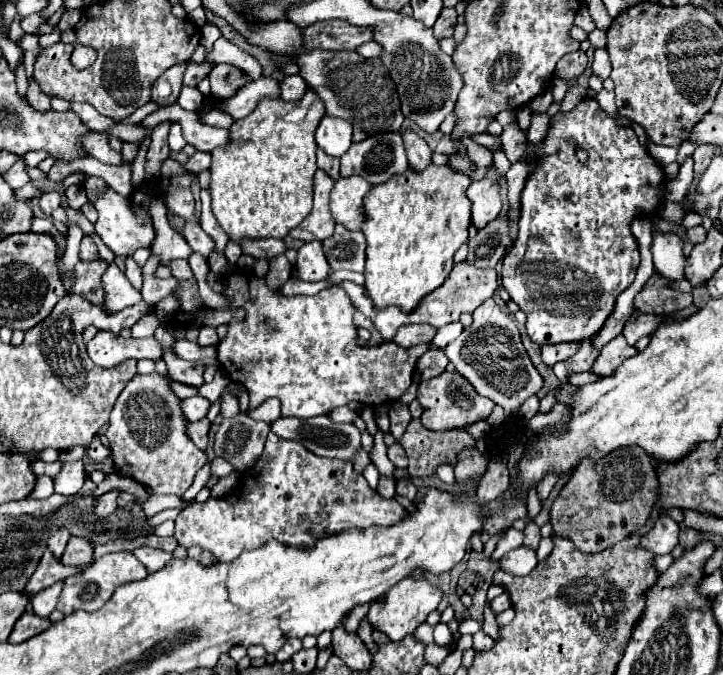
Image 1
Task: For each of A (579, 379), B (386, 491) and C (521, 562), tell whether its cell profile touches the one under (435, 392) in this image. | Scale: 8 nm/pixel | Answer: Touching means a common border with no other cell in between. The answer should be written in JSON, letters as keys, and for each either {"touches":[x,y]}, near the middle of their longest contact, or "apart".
{"A":"apart","B":"apart","C":"apart"}

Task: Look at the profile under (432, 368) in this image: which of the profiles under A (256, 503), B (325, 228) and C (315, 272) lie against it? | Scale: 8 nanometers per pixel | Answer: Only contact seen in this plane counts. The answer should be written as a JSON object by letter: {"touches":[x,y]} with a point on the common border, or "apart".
{"A":"apart","B":"apart","C":"apart"}

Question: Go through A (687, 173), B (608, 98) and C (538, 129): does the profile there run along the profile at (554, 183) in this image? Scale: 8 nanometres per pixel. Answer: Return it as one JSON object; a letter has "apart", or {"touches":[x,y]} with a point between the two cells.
{"A":{"touches":[665,192]},"B":{"touches":[604,111]},"C":{"touches":[544,139]}}

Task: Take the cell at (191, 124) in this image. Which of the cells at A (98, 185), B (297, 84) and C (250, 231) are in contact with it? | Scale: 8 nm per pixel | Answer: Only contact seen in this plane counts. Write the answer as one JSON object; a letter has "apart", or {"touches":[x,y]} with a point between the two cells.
{"A":"apart","B":"apart","C":{"touches":[223,144]}}

